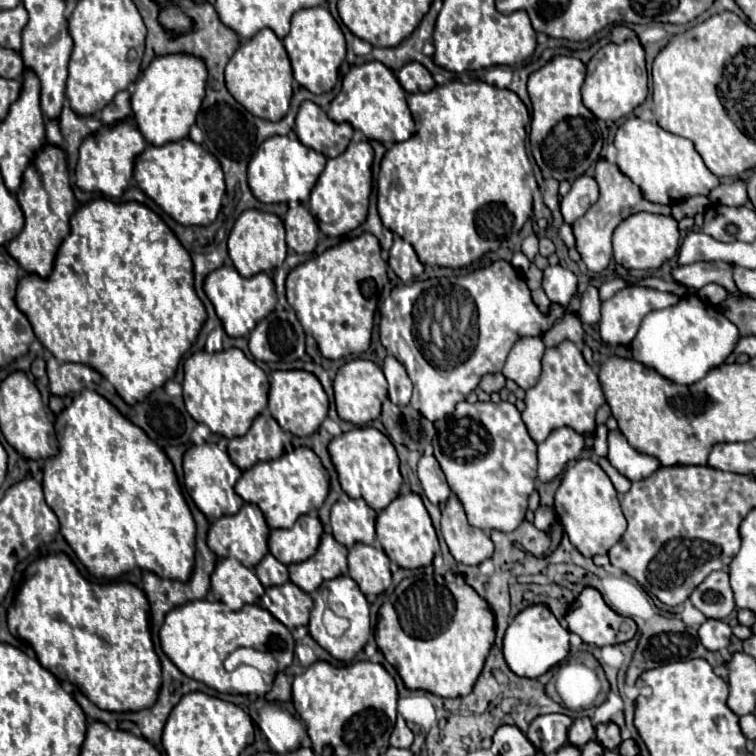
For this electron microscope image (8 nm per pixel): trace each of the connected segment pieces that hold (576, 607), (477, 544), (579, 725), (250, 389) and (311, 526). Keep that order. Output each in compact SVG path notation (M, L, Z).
M586 587L566 613L568 631L576 633L584 643L604 647L626 643L636 635L636 623L612 611L602 595Z
M450 495L442 509L442 535L452 557L462 565L480 565L494 553L494 543L484 531L470 527L456 495Z
M578 717L574 719L570 731L568 731L568 741L576 747L584 747L588 741L594 739L594 725L588 717Z
M232 347L212 355L208 351L198 351L184 361L183 367L184 379L181 385L186 411L192 415L194 421L208 425L212 433L228 439L240 437L266 409L270 389L268 377L240 349Z
M304 515L290 529L274 529L268 547L278 561L284 561L284 565L302 563L316 553L322 533L324 527L318 515Z

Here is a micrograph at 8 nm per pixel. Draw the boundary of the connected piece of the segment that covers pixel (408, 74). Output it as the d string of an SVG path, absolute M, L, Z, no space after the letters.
M408 63L398 71L398 81L406 93L418 93L418 91L428 91L436 83L430 75L430 71L420 65L420 63Z

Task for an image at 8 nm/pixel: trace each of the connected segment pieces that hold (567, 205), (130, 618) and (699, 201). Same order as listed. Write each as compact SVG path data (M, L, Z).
M588 175L578 177L572 183L572 189L568 191L568 195L560 203L564 221L572 225L572 221L582 217L590 209L590 205L596 203L596 199L598 199L598 183Z
M64 553L40 557L26 569L24 585L7 612L7 623L14 637L24 639L36 653L38 661L60 679L76 685L96 707L126 713L148 709L156 703L162 671L148 631L148 599L132 583L90 583L80 575Z
M697 195L680 202L680 205L674 204L671 214L677 221L680 221L685 217L703 214L710 205L711 202L707 196Z

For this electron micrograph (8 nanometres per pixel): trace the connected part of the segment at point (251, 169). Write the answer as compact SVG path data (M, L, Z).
M274 135L266 139L248 165L248 185L252 195L260 203L286 203L300 201L308 203L312 185L326 165L326 157L314 149L304 147L296 137Z

